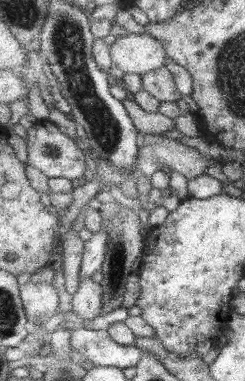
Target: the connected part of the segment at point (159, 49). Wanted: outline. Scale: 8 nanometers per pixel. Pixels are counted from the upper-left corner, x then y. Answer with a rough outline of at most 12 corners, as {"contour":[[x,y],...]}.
{"contour":[[128,33],[111,45],[124,74],[142,77],[165,68],[162,42]]}

